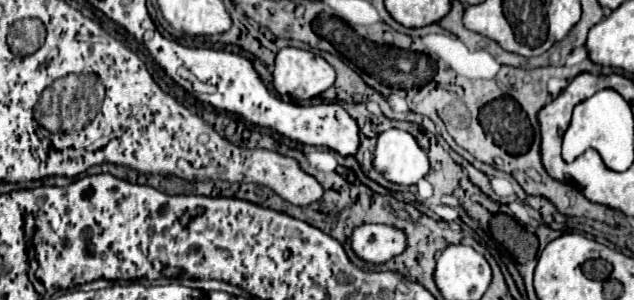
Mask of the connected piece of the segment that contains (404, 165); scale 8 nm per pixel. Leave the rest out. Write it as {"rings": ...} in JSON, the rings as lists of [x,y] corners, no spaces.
{"rings":[[[392,128],[378,136],[374,168],[394,184],[412,186],[428,174],[430,164],[410,132]]]}

